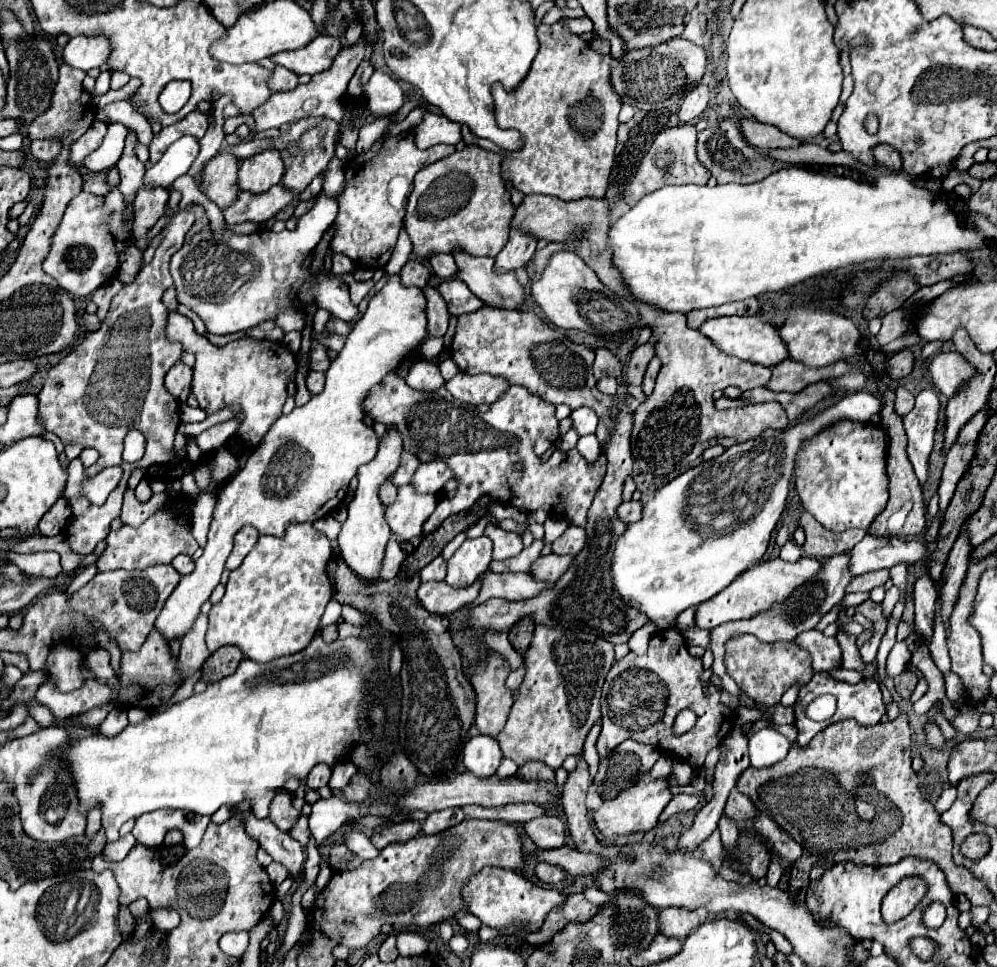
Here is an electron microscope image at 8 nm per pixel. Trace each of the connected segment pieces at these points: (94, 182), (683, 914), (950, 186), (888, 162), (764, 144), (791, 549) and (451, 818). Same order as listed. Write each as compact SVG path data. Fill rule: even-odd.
M105 172L89 174L89 178L85 178L85 182L83 182L83 190L91 192L95 196L105 196L111 190L111 186L107 182L107 174Z
M663 908L659 910L659 918L661 918L661 932L677 940L685 940L691 932L695 932L703 924L697 912L679 908Z
M954 167L947 177L944 178L943 189L947 192L953 191L954 187L960 183L969 184L973 190L979 188L979 178L973 178L973 176L969 176L968 172L960 172Z
M877 144L877 146L873 148L873 156L875 156L877 162L883 162L883 166L885 166L887 170L897 172L897 170L901 170L901 166L903 166L899 152L897 152L895 148L891 148L889 144Z
M743 120L743 134L745 138L761 148L761 150L773 150L773 148L795 148L795 146L801 146L803 142L789 136L789 134L783 134L779 132L775 126L769 126L769 124L761 124L761 122L755 122L755 120Z
M789 538L789 542L781 548L781 558L783 558L783 560L787 560L787 562L797 562L801 556L803 556L801 548L795 544L795 540L793 540L793 538Z
M447 808L447 810L431 812L427 816L427 820L423 822L421 834L437 834L441 830L447 830L447 828L459 824L463 818L465 818L465 812L461 808Z

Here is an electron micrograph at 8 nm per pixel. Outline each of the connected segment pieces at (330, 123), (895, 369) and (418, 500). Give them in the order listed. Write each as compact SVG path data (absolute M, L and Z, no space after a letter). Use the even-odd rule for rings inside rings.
M323 118L301 136L301 150L281 180L287 188L303 192L307 184L327 168L329 160L335 156L337 128L339 124L335 120Z
M909 348L905 350L899 350L897 354L893 354L889 360L887 360L887 374L893 378L893 380L899 380L903 376L907 376L911 370L913 370L913 352Z
M405 484L399 486L397 500L387 508L385 516L393 532L397 532L403 540L411 536L421 536L425 520L433 514L437 506L435 494L419 494L415 486Z

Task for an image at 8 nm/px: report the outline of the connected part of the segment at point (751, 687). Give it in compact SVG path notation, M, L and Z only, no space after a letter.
M751 634L733 636L725 646L725 666L727 674L737 682L737 686L755 702L761 704L777 704L781 694L795 682L807 684L813 676L811 658L805 650L795 646L793 642L773 642L763 644Z

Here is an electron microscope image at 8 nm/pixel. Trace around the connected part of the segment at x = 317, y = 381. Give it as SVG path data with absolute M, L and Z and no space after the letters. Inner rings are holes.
M309 370L309 374L307 374L307 390L311 394L319 394L323 390L323 382L325 382L325 372Z

